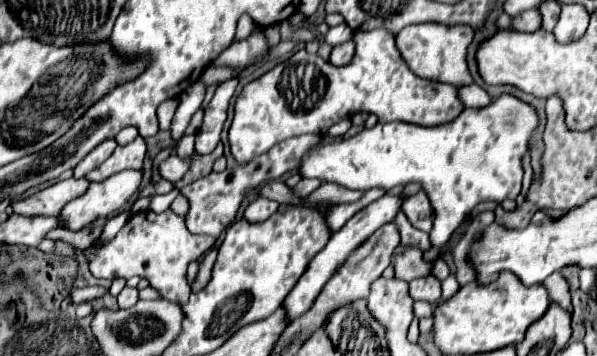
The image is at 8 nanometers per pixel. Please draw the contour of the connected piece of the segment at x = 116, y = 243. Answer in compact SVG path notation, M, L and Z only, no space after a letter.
M145 210L131 214L127 224L117 232L115 238L111 238L109 242L97 242L85 248L83 254L89 260L89 270L95 278L127 280L131 276L139 276L145 278L149 286L161 294L161 298L185 304L191 294L191 288L185 280L187 266L193 260L201 260L201 256L213 248L215 240L215 236L191 234L185 226L185 218L177 216L171 210L165 210L161 214Z

